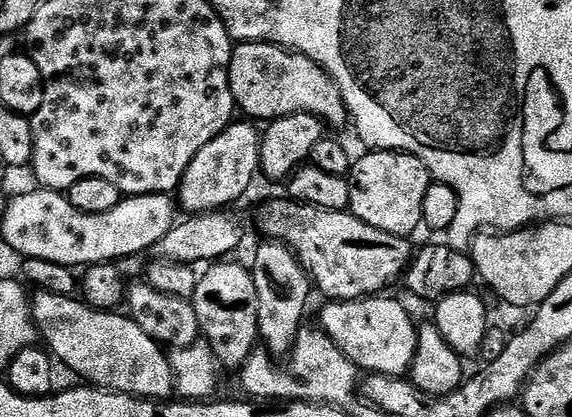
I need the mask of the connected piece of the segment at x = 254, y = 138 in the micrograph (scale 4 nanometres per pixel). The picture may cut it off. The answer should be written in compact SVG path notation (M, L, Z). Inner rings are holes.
M240 119L223 129L186 167L186 175L178 190L178 205L185 214L210 213L232 207L232 204L252 185L260 173L261 130L255 124Z

